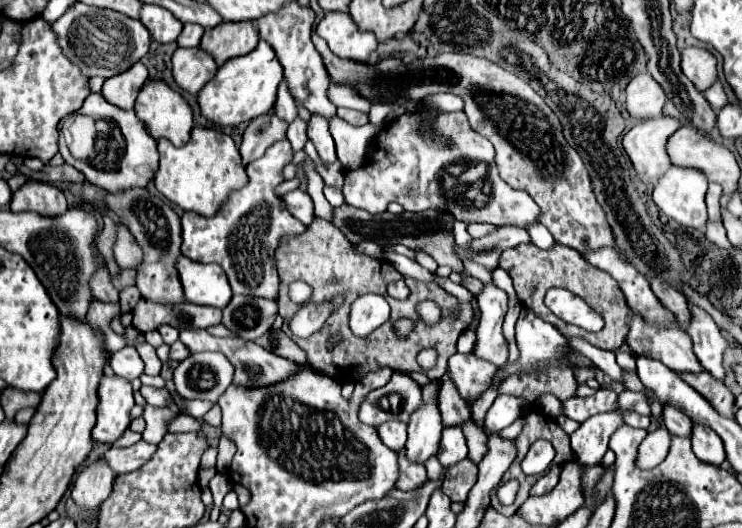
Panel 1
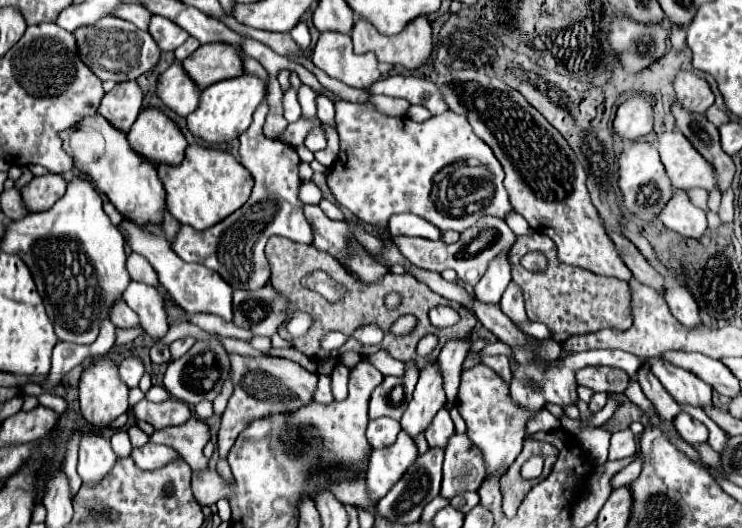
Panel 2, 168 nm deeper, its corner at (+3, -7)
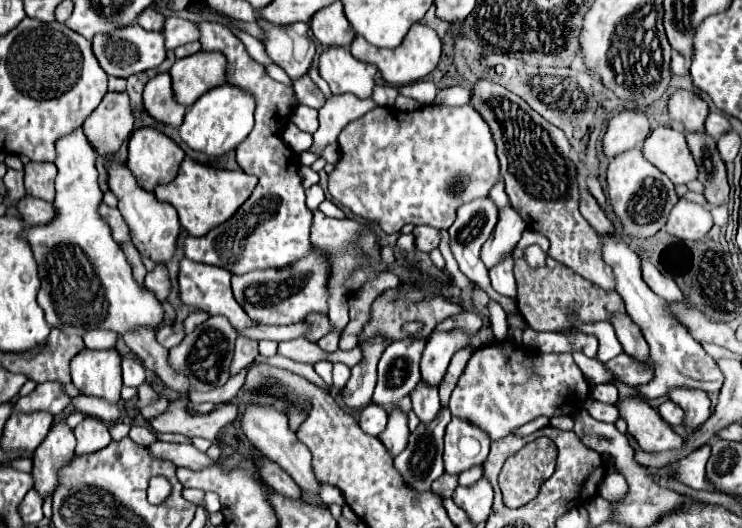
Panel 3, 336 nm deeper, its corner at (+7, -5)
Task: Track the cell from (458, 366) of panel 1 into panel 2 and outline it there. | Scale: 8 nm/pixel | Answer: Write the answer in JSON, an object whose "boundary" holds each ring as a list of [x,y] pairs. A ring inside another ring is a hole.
{"boundary":[[[476,364],[462,372],[462,382],[458,390],[458,412],[466,420],[468,438],[478,446],[486,464],[486,478],[506,472],[516,456],[522,452],[524,426],[534,416],[530,412],[522,412],[510,400],[510,390],[502,382],[502,378],[484,364]]]}

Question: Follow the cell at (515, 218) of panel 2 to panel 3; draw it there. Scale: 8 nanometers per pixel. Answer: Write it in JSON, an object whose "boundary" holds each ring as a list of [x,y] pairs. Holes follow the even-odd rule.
{"boundary":[[[498,180],[498,182],[492,186],[490,194],[492,194],[492,200],[498,204],[498,208],[510,204],[510,202],[508,202],[508,196],[506,196],[506,192],[504,192],[504,182],[502,182],[502,180]]]}

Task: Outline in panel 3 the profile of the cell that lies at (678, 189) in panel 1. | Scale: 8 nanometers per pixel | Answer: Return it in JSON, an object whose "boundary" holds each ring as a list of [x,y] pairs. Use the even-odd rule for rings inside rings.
{"boundary":[[[680,198],[668,216],[666,232],[680,240],[702,240],[712,226],[712,216],[704,206]]]}

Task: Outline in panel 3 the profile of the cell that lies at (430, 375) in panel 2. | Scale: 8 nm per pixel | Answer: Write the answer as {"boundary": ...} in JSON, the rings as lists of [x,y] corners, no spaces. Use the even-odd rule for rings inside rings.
{"boundary":[[[484,326],[474,334],[468,334],[460,328],[450,330],[450,332],[432,332],[432,336],[428,338],[422,362],[420,362],[420,372],[422,378],[432,384],[438,386],[440,378],[444,376],[450,358],[460,350],[460,348],[480,348],[480,346],[488,346],[494,344],[496,338],[492,334],[492,326]]]}

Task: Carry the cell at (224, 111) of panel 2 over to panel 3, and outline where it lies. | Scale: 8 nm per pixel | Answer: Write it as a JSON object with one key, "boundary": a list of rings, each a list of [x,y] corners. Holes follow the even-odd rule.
{"boundary":[[[224,84],[218,88],[212,88],[202,98],[194,102],[190,110],[186,110],[184,122],[178,128],[180,138],[198,152],[210,154],[210,156],[222,156],[230,150],[234,150],[252,130],[254,126],[254,100],[244,90]]]}

